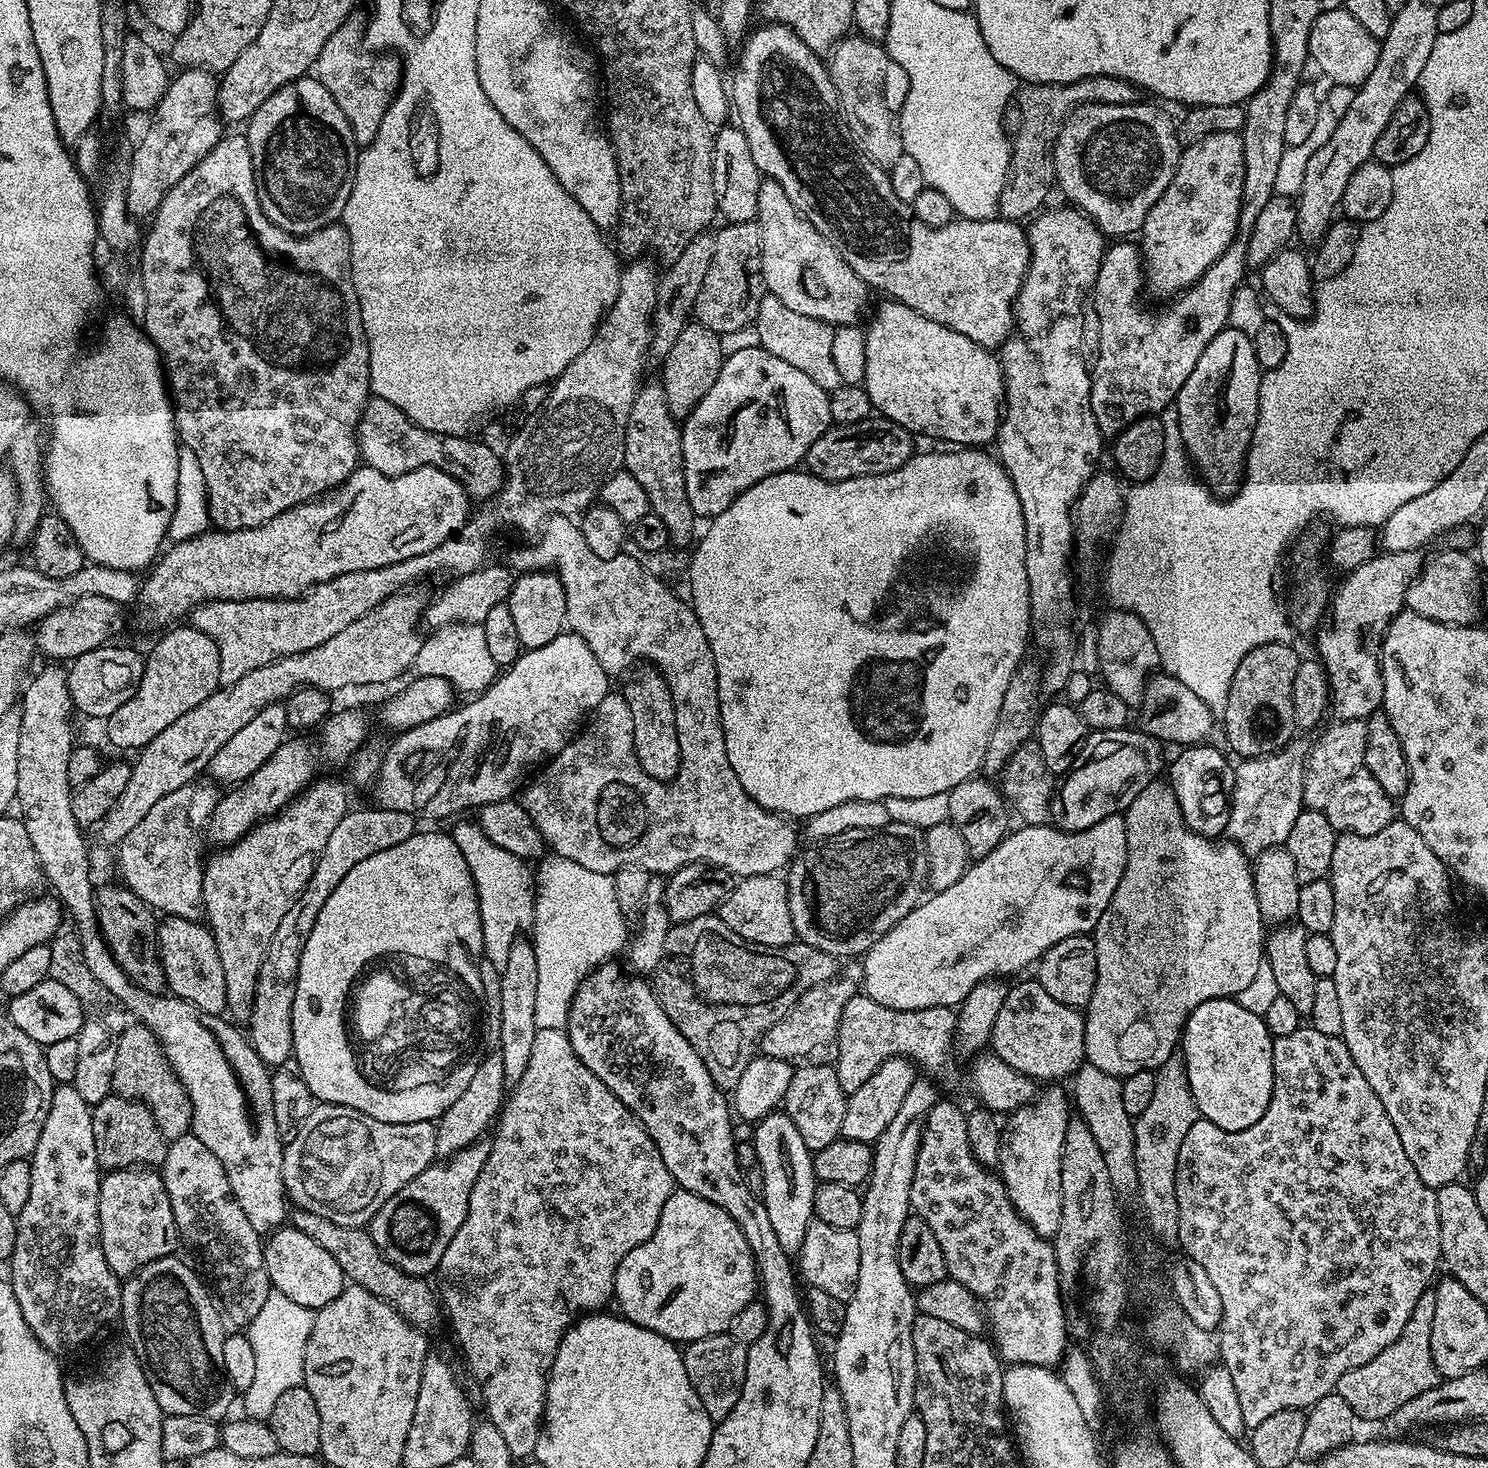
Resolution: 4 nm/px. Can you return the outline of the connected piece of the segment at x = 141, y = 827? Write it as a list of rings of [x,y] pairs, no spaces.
[[[197,778],[191,784],[178,786],[178,790],[154,802],[150,814],[146,814],[146,818],[120,841],[120,876],[124,879],[121,881],[157,913],[187,920],[200,920],[204,916],[200,836],[202,840],[217,799],[217,785],[207,779]]]

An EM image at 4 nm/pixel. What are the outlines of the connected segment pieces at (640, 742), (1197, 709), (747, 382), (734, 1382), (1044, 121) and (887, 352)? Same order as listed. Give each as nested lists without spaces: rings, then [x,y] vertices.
[[[648,662],[633,667],[628,678],[622,695],[630,706],[630,722],[634,722],[634,754],[650,778],[671,782],[680,769],[680,747],[670,686],[662,673]]]
[[[1160,670],[1155,674],[1149,675],[1144,682],[1144,691],[1140,693],[1138,709],[1140,708],[1139,731],[1155,738],[1157,741],[1165,742],[1169,740],[1176,746],[1196,746],[1211,734],[1212,720],[1214,713],[1190,690],[1190,686],[1182,686],[1178,678],[1168,675],[1167,672]]]
[[[765,348],[738,350],[738,354],[725,356],[714,386],[706,390],[706,398],[694,406],[680,430],[686,494],[697,517],[711,518],[722,514],[722,510],[729,508],[743,492],[750,490],[750,486],[762,482],[762,478],[795,469],[810,446],[818,442],[825,430],[833,427],[828,397],[829,393],[824,392],[818,382],[790,366],[790,362],[774,358],[774,354]]]
[[[721,1334],[691,1341],[683,1349],[683,1353],[686,1374],[690,1374],[690,1386],[694,1386],[694,1394],[702,1398],[702,1406],[706,1406],[706,1414],[713,1422],[724,1420],[726,1414],[734,1410],[742,1394],[742,1386],[746,1378],[748,1345],[738,1342],[731,1334]]]
[[[1092,76],[1077,84],[1025,83],[1017,87],[1015,96],[1004,110],[1004,126],[1012,145],[1012,165],[1008,168],[1008,183],[1000,196],[999,215],[1006,220],[1024,222],[1045,207],[1044,199],[1056,184],[1056,163],[1052,153],[1058,131],[1056,116],[1067,117],[1078,104],[1130,104],[1137,99],[1136,95],[1137,89],[1127,80],[1113,76]]]
[[[891,298],[881,299],[881,304],[877,306],[876,313],[872,316],[872,321],[863,329],[865,338],[865,374],[862,386],[868,392],[868,397],[873,409],[883,419],[898,422],[898,426],[905,428],[907,432],[924,436],[933,436],[936,440],[949,440],[952,446],[988,446],[996,439],[996,433],[1000,430],[1000,417],[1002,415],[1002,405],[1004,404],[1004,372],[1000,369],[999,359],[989,349],[970,342],[966,334],[958,334],[922,314],[918,314],[910,306],[899,304],[897,300]]]

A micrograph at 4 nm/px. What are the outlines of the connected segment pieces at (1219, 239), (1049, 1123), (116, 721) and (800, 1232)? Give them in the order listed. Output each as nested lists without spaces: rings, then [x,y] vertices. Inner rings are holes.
[[[1241,133],[1210,134],[1185,147],[1170,186],[1150,206],[1138,233],[1147,291],[1172,298],[1202,278],[1237,239],[1243,199],[1244,138]]]
[[[1049,1083],[1045,1087],[1048,1089],[1040,1097],[1037,1095],[1031,1102],[1025,1102],[1019,1108],[1015,1108],[1003,1121],[1000,1133],[998,1175],[1004,1181],[1004,1187],[1008,1190],[1008,1197],[1011,1198],[1012,1205],[1020,1211],[1020,1217],[1038,1235],[1045,1238],[1055,1237],[1058,1222],[1062,1222],[1062,1146],[1066,1138],[1066,1126],[1070,1119],[1070,1113],[1068,1113],[1070,1096],[1060,1087],[1059,1083]]]
[[[193,626],[193,628],[176,628],[173,627],[171,630],[168,631],[172,631],[173,632],[168,632],[165,634],[164,637],[161,638],[160,641],[157,642],[156,645],[153,646],[152,648],[152,653],[147,653],[145,662],[144,662],[144,669],[142,670],[142,682],[138,682],[138,690],[136,691],[136,693],[134,694],[134,698],[129,698],[129,700],[127,700],[122,706],[118,706],[118,710],[114,710],[114,714],[112,716],[107,717],[106,720],[106,725],[108,724],[108,740],[110,743],[113,744],[114,747],[116,748],[133,748],[133,750],[139,750],[141,748],[144,747],[145,744],[149,744],[149,742],[151,742],[154,738],[158,738],[158,734],[162,734],[162,730],[166,730],[166,726],[170,726],[174,723],[175,720],[177,720],[178,718],[182,718],[182,714],[187,714],[187,712],[189,710],[194,710],[194,706],[198,706],[198,702],[206,702],[206,698],[210,698],[210,694],[214,694],[217,690],[217,688],[221,687],[222,684],[222,665],[220,663],[220,651],[218,650],[218,646],[216,645],[216,643],[210,639],[210,637],[208,637],[207,634],[205,634],[203,628],[199,627],[199,626]]]
[[[775,1110],[760,1120],[754,1128],[754,1143],[758,1172],[764,1175],[764,1192],[762,1199],[766,1206],[766,1214],[770,1214],[770,1226],[774,1226],[774,1235],[782,1250],[789,1258],[795,1257],[806,1238],[806,1230],[814,1219],[814,1194],[816,1193],[816,1171],[812,1165],[813,1153],[809,1152],[806,1142],[802,1142],[802,1134],[798,1134],[798,1126],[783,1111]]]

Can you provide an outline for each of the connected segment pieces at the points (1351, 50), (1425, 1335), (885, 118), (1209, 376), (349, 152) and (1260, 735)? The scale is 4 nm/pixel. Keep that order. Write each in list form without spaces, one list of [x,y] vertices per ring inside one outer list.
[[[1341,6],[1334,10],[1326,10],[1316,19],[1310,30],[1308,54],[1311,63],[1313,65],[1316,63],[1334,83],[1352,90],[1364,84],[1366,78],[1370,78],[1374,66],[1378,66],[1380,41],[1373,38],[1370,30],[1366,30],[1366,26],[1358,22],[1358,18],[1351,16]]]
[[[1427,1290],[1418,1298],[1414,1306],[1414,1314],[1410,1314],[1410,1322],[1406,1322],[1402,1334],[1382,1354],[1370,1358],[1362,1366],[1342,1374],[1338,1378],[1335,1391],[1346,1402],[1350,1402],[1350,1410],[1361,1421],[1376,1420],[1382,1422],[1398,1406],[1406,1406],[1410,1398],[1418,1398],[1418,1394],[1426,1394],[1438,1382],[1438,1373],[1434,1366],[1434,1358],[1430,1354],[1430,1326],[1434,1322],[1435,1291]]]
[[[849,34],[832,49],[830,59],[826,67],[828,77],[832,80],[832,85],[836,88],[836,98],[840,102],[840,110],[845,129],[854,141],[857,148],[864,153],[870,162],[874,162],[878,167],[891,170],[894,162],[898,158],[906,155],[904,143],[902,142],[902,130],[900,129],[900,111],[906,102],[908,93],[908,75],[898,62],[888,53],[887,47],[883,43],[867,40],[859,34]]]
[[[1226,326],[1202,350],[1198,366],[1190,370],[1190,378],[1180,387],[1175,398],[1176,417],[1180,423],[1180,433],[1188,459],[1192,461],[1199,479],[1203,480],[1213,493],[1227,498],[1237,491],[1244,479],[1248,447],[1252,444],[1252,432],[1260,418],[1260,377],[1262,369],[1254,354],[1254,340],[1251,335],[1239,332],[1233,326]]]
[[[302,75],[270,94],[270,98],[266,98],[266,102],[262,102],[247,121],[246,128],[258,202],[274,226],[293,234],[307,234],[335,224],[343,217],[346,198],[350,198],[356,177],[358,145],[350,130],[350,122],[346,122],[346,114],[338,110],[338,102],[334,102],[330,90],[326,90],[315,75]]]
[[[1274,643],[1258,646],[1250,650],[1242,662],[1238,662],[1238,670],[1234,670],[1234,678],[1230,682],[1230,694],[1226,698],[1226,706],[1222,713],[1224,719],[1224,736],[1228,744],[1237,752],[1237,757],[1269,756],[1271,752],[1287,749],[1292,740],[1292,732],[1297,731],[1294,718],[1294,674],[1298,674],[1302,656],[1292,649],[1291,643]]]

